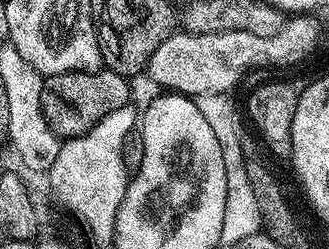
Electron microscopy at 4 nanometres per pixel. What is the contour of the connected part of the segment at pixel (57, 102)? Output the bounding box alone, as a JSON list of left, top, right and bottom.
[41,68,132,140]

